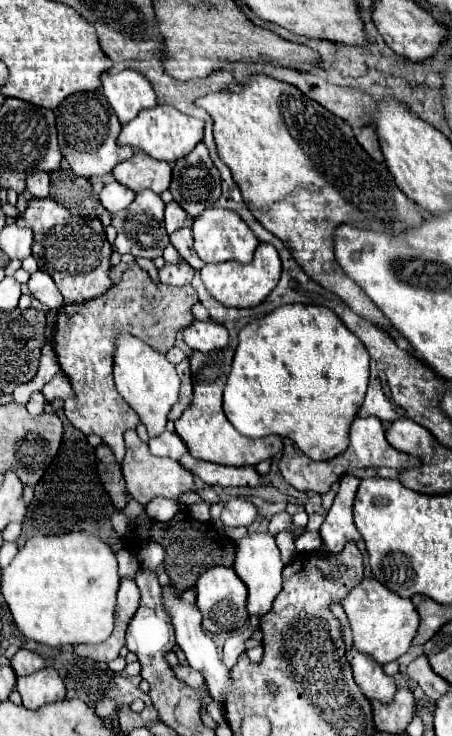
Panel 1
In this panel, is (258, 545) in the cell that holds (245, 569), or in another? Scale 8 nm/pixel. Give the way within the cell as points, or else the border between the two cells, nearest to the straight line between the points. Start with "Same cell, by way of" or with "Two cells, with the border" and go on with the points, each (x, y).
Same cell, by way of (253, 562)

